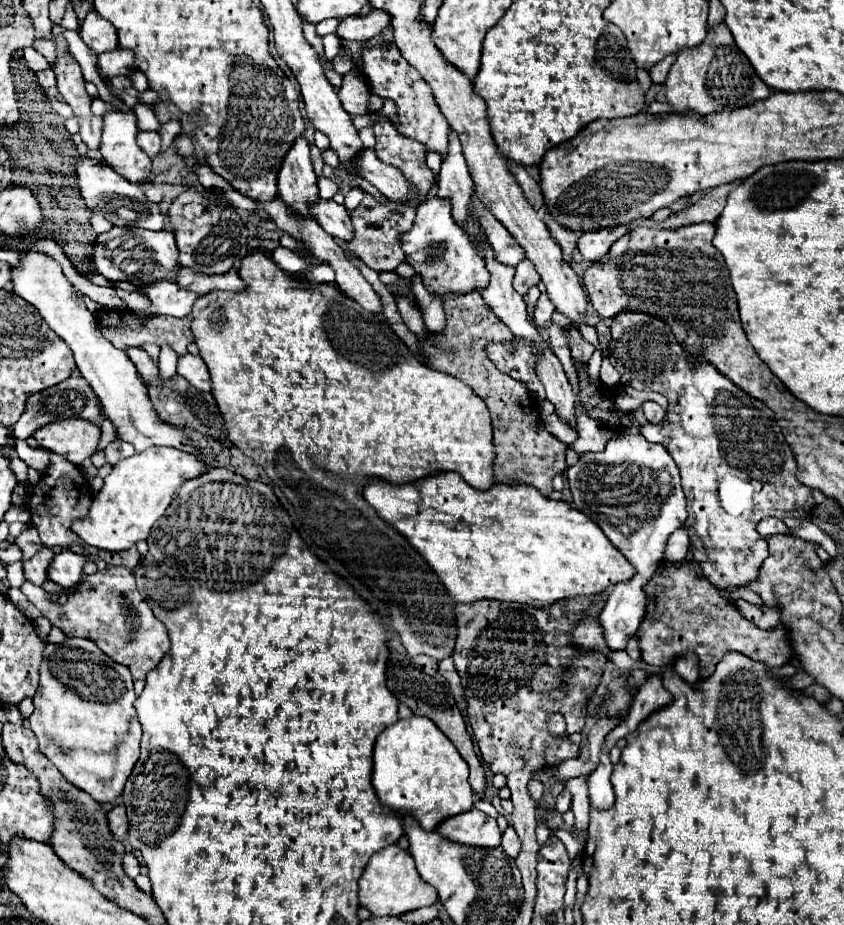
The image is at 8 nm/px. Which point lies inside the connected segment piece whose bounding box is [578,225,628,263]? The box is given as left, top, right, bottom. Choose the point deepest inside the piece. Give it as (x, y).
(593, 246)

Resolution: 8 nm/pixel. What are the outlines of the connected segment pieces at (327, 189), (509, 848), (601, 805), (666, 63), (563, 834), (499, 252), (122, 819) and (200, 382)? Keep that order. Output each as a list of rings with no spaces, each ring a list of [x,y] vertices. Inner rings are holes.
[[[318,177],[318,189],[322,199],[332,199],[338,193],[338,185],[326,177]]]
[[[508,827],[508,829],[504,831],[500,845],[502,845],[502,849],[504,849],[510,857],[516,857],[516,855],[520,853],[520,839],[518,839],[518,835],[514,833],[514,827]]]
[[[602,749],[600,763],[596,771],[588,777],[588,791],[590,791],[590,803],[594,809],[610,809],[614,805],[614,791],[610,783],[612,775],[612,763],[608,759],[608,751]]]
[[[668,55],[668,57],[664,57],[658,65],[654,65],[654,67],[650,69],[652,83],[664,83],[664,81],[666,81],[666,75],[668,75],[668,71],[670,71],[670,67],[672,67],[672,63],[674,63],[674,55]]]
[[[566,829],[556,831],[556,837],[566,845],[566,849],[568,849],[568,855],[570,855],[570,857],[574,857],[574,855],[582,849],[582,845],[580,845],[580,843],[578,843],[578,841],[576,841],[576,839],[566,831]]]
[[[490,211],[484,213],[484,215],[480,217],[480,221],[482,221],[480,225],[482,225],[482,229],[484,229],[484,233],[486,233],[486,237],[488,237],[492,249],[494,249],[494,255],[498,257],[498,261],[502,261],[504,265],[516,267],[516,265],[526,257],[524,249],[522,249],[522,247],[514,241],[514,237],[500,225],[500,221],[492,217]]]
[[[116,805],[116,807],[108,813],[108,823],[110,823],[110,829],[112,829],[114,837],[124,837],[124,835],[128,833],[126,807],[124,807],[124,805]]]
[[[184,355],[178,359],[178,375],[182,375],[198,391],[210,391],[210,373],[206,363],[196,355]]]

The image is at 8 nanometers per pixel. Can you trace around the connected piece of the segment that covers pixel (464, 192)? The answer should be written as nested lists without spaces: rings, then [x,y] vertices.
[[[450,129],[448,153],[446,153],[440,173],[438,173],[438,197],[450,199],[454,219],[470,233],[470,237],[478,237],[480,235],[478,225],[474,225],[472,217],[468,215],[472,189],[474,189],[474,181],[470,177],[466,159],[462,155],[458,135],[454,133],[454,129]]]

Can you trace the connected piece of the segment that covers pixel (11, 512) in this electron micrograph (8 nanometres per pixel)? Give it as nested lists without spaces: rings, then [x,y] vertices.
[[[12,505],[4,515],[3,520],[7,524],[11,524],[16,521],[28,523],[28,521],[30,521],[30,513],[28,513],[28,509],[23,505],[22,506]]]

